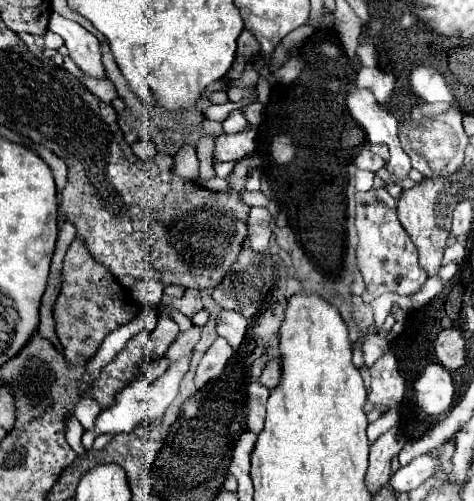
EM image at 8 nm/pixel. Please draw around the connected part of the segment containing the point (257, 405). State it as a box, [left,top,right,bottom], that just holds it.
[242,382,268,434]

